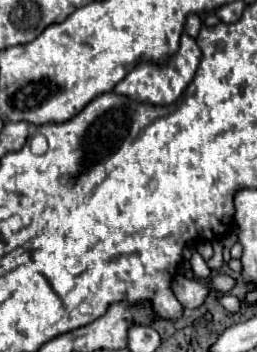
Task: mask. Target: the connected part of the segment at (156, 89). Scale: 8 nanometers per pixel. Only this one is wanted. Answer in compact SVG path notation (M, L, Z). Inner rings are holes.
M184 35L180 39L180 49L176 55L172 55L168 59L166 65L154 65L154 63L142 63L138 65L136 69L132 69L116 87L114 87L114 93L116 95L124 95L132 101L138 101L138 103L150 103L150 105L170 105L174 103L182 93L184 89L190 85L190 81L194 79L194 73L200 65L200 49L196 45L196 41L188 35Z

